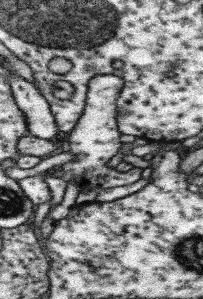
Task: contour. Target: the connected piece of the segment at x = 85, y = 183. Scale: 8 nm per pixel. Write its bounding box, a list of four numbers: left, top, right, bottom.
[57,74,141,199]

